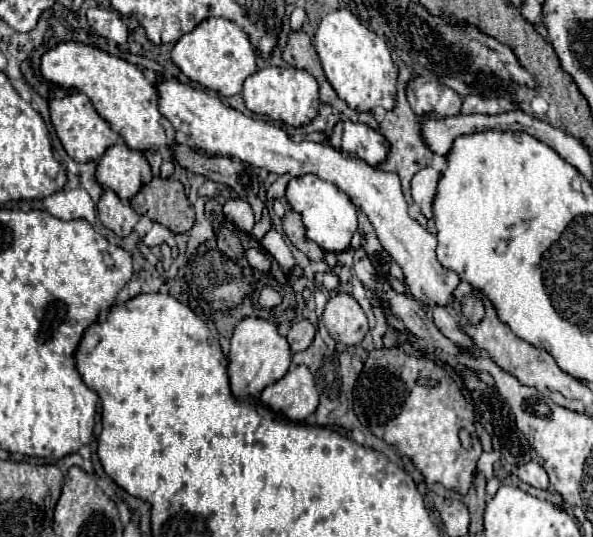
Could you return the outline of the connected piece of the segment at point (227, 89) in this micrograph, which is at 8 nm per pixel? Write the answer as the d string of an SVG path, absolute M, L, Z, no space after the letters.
M209 17L199 23L191 33L183 35L175 43L171 59L185 77L223 97L233 97L241 93L243 81L257 71L257 53L249 41L249 35L237 23L221 17Z

